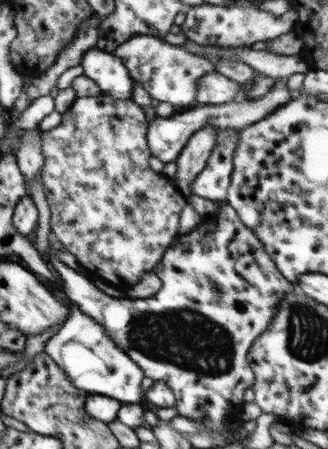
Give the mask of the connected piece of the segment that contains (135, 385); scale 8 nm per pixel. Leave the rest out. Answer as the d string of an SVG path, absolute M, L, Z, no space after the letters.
M71 303L70 307L63 327L46 341L43 351L66 371L75 387L91 394L117 399L122 403L141 404L141 381L145 379L142 368L114 342L101 324L79 310L75 304Z

